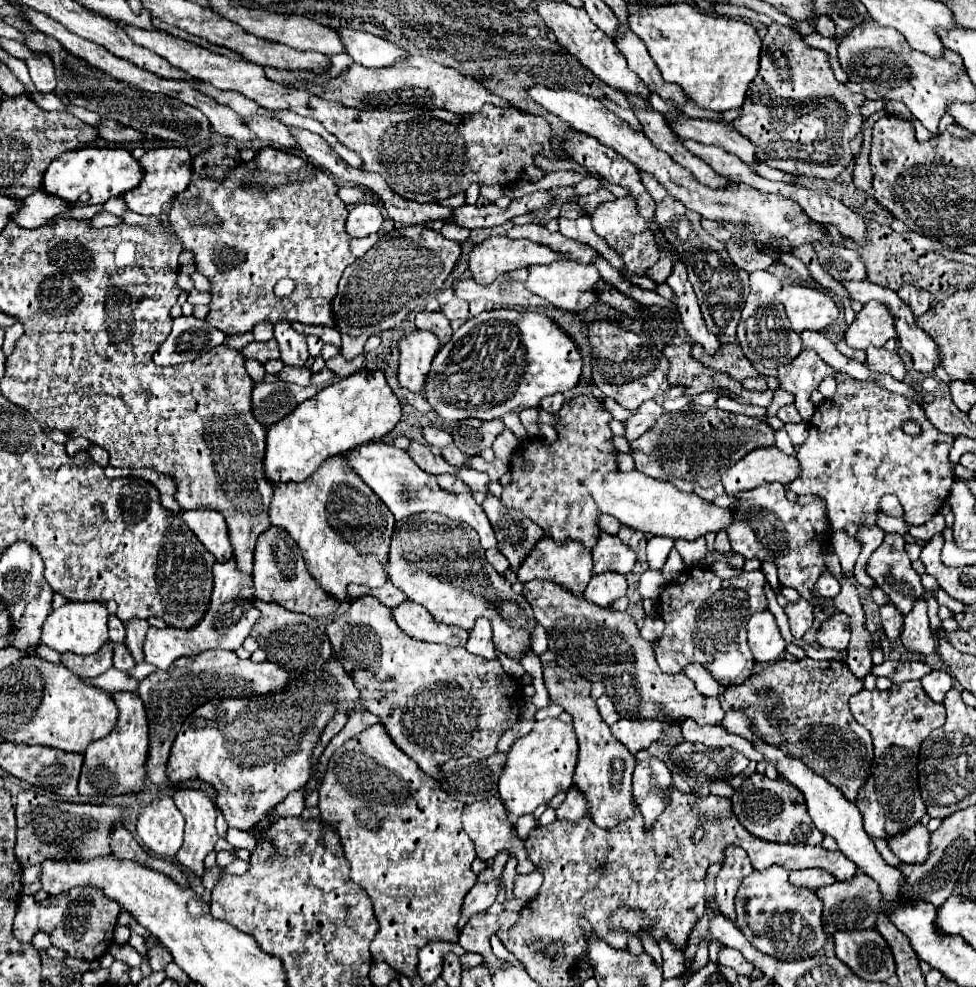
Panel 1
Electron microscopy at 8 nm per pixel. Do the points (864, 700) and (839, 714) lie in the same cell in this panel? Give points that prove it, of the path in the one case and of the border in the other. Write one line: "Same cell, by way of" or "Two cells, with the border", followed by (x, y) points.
Two cells, with the border (859, 792), (871, 776), (875, 760), (874, 745), (869, 730), (865, 729), (860, 723), (857, 723), (850, 712), (849, 699), (855, 693), (864, 689)

